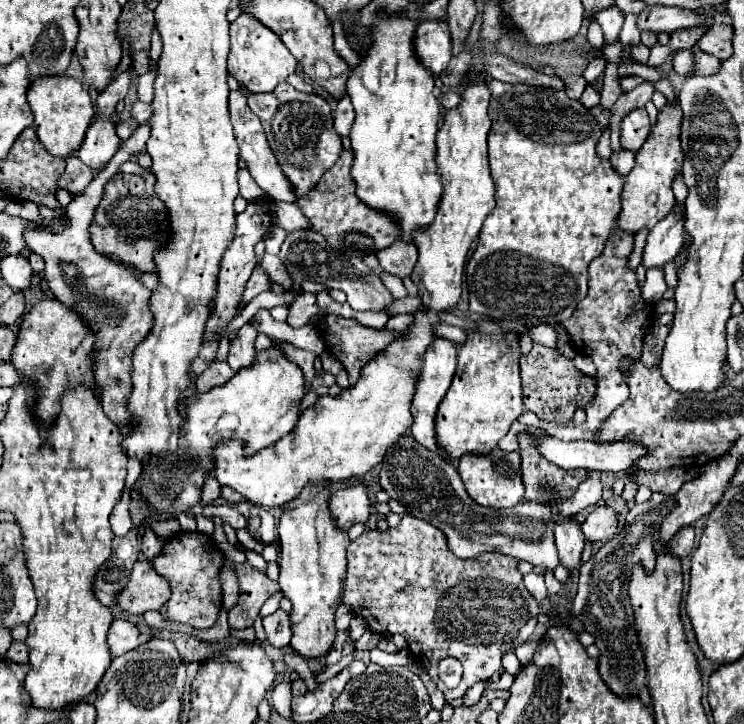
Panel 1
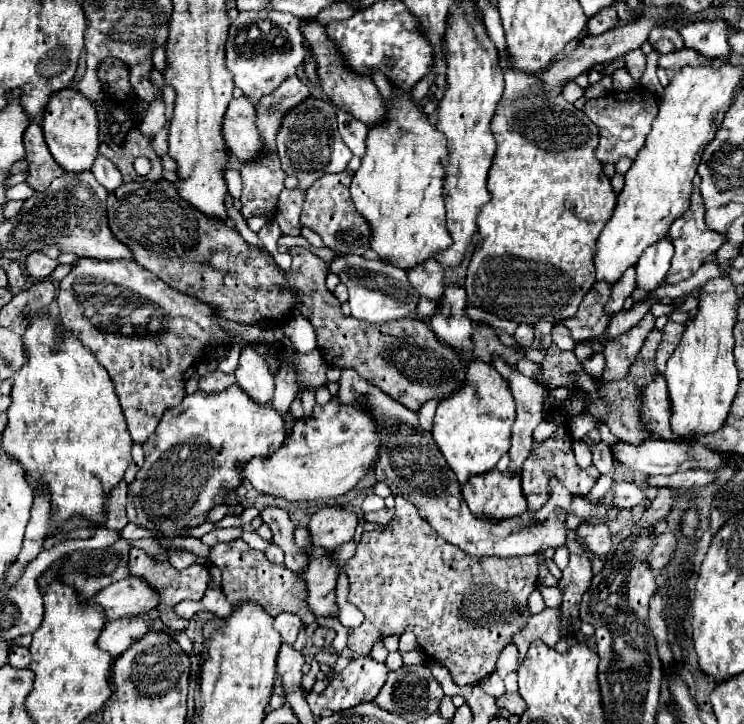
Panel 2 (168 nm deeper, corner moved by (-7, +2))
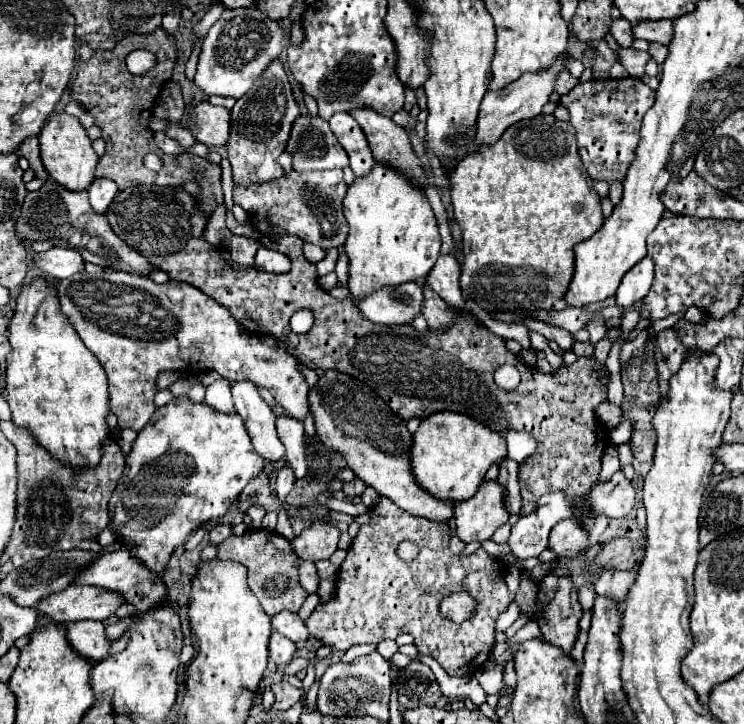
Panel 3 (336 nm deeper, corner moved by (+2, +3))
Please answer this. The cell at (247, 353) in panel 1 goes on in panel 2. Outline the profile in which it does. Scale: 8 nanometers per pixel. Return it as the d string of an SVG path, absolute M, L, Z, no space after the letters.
M244 346L244 352L240 354L240 364L234 376L236 376L236 384L242 390L246 390L250 398L258 402L272 400L274 376L270 374L264 356L260 356L260 352L254 350L252 346Z

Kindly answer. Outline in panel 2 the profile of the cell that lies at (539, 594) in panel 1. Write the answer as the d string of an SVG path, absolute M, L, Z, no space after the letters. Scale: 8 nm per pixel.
M538 588L530 594L530 598L528 598L528 608L530 608L530 612L532 612L532 614L538 614L538 612L542 612L542 610L546 608L544 598L542 598L542 594L538 592Z

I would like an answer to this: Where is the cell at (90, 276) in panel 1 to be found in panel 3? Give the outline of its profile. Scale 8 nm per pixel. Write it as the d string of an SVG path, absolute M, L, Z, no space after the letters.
M121 271L103 273L103 277L91 275L91 279L85 273L77 273L67 281L57 281L57 293L63 313L69 317L83 343L93 351L107 373L109 407L119 417L119 427L123 429L141 431L147 425L155 411L155 379L165 369L193 373L217 371L229 381L253 381L255 385L267 387L271 391L273 399L285 409L287 417L305 421L305 417L309 415L309 385L297 369L297 359L287 353L285 345L279 345L275 337L257 337L253 333L247 333L239 327L239 323L231 317L231 313L227 313L223 305L219 305L215 299L211 299L191 283L167 281L159 285L147 277Z

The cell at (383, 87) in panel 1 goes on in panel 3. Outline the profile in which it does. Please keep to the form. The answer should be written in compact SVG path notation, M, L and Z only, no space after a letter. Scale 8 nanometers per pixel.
M379 163L371 169L367 177L355 179L355 183L347 189L347 195L343 199L343 215L349 223L349 235L343 245L345 255L349 259L349 293L355 301L383 289L383 287L397 287L407 281L417 281L425 279L431 267L435 265L439 257L439 247L441 247L441 237L437 229L437 219L431 211L431 205L415 183L411 183L407 177L401 173L395 173L393 169L387 169Z

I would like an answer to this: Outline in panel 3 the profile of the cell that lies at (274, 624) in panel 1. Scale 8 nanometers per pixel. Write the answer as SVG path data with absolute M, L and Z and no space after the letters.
M281 611L273 617L273 627L279 629L279 633L283 633L287 639L291 639L293 643L297 641L307 641L309 631L305 627L305 623L299 619L297 613L291 611Z

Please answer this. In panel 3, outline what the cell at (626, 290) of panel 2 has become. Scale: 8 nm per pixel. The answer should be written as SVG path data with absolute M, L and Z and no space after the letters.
M593 319L585 329L587 329L589 335L591 335L591 337L589 337L589 343L591 343L591 345L595 345L599 339L603 339L603 335L605 335L605 331L607 331L603 319Z

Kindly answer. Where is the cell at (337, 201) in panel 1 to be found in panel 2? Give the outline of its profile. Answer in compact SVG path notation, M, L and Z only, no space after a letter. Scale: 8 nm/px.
M348 170L340 174L324 174L324 178L320 178L320 182L312 186L312 190L308 190L300 218L302 226L308 226L314 232L318 232L324 240L324 246L328 246L338 254L350 254L362 246L368 246L372 236L368 220L356 210L350 198L350 190L348 190L350 178L352 176L348 176Z

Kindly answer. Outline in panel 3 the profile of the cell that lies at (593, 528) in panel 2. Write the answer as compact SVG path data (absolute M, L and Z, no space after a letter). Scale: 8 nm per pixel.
M573 519L559 521L549 535L549 549L559 559L575 557L587 545L587 531L581 529Z

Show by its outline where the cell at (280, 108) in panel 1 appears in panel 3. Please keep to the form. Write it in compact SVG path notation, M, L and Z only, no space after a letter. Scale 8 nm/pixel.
M301 115L291 131L287 151L293 155L293 169L305 171L305 169L343 169L349 165L347 153L337 141L337 137L331 133L329 123L321 117L311 119L309 115Z

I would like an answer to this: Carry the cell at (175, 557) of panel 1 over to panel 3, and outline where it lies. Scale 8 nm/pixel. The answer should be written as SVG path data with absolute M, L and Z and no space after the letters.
M119 549L119 551L113 551L113 553L107 551L103 555L99 555L95 561L91 561L91 565L87 565L87 569L83 569L75 577L75 585L93 585L93 587L115 591L125 599L125 603L137 607L137 611L149 611L155 605L163 603L165 597L167 597L167 587L165 587L163 579L157 577L155 573L151 573L147 567L143 567L125 549Z

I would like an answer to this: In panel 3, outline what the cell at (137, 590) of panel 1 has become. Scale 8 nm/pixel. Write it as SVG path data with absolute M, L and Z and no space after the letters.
M71 585L59 593L53 593L51 597L45 597L37 603L37 613L57 621L57 623L69 623L69 621L105 621L115 613L119 605L125 601L119 599L117 593L101 591L97 587L81 587Z

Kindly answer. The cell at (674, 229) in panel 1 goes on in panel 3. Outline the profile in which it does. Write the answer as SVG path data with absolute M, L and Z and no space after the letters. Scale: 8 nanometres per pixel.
M645 257L643 261L639 261L639 265L635 265L635 269L631 269L631 273L627 273L627 277L623 277L623 285L619 285L617 289L617 307L627 309L633 303L641 301L649 293L651 281L653 261Z

